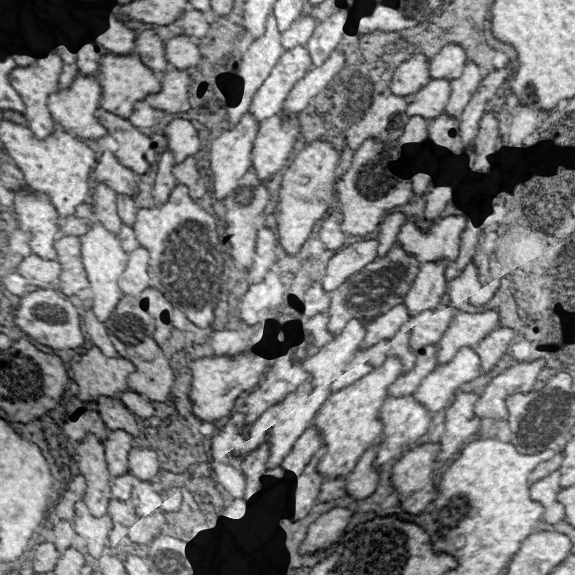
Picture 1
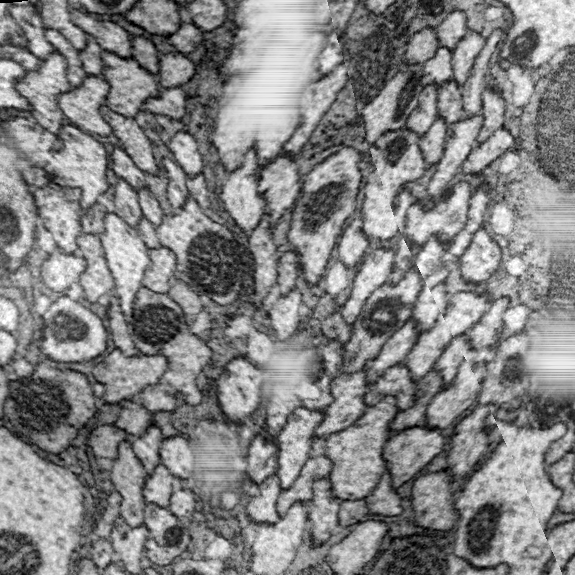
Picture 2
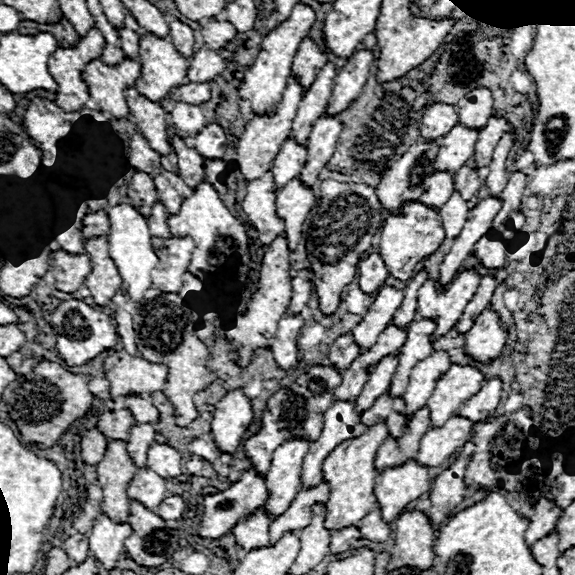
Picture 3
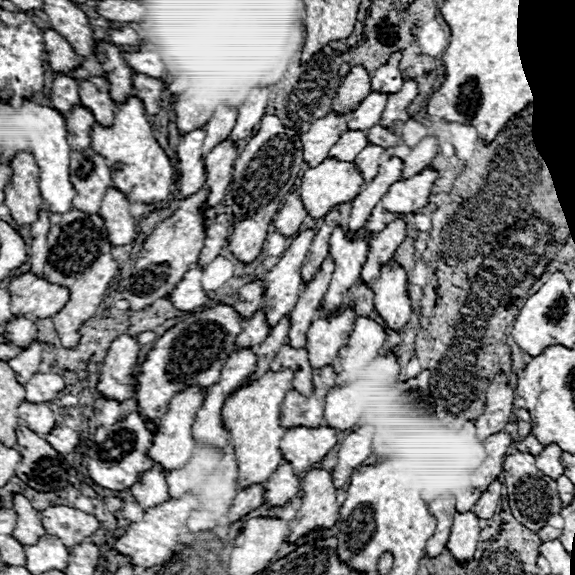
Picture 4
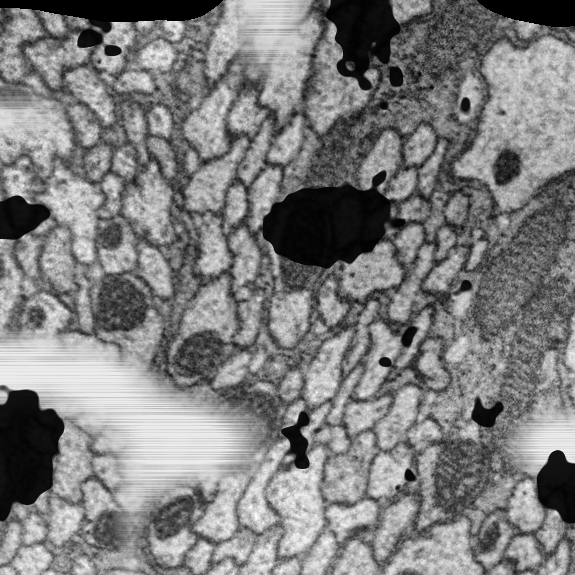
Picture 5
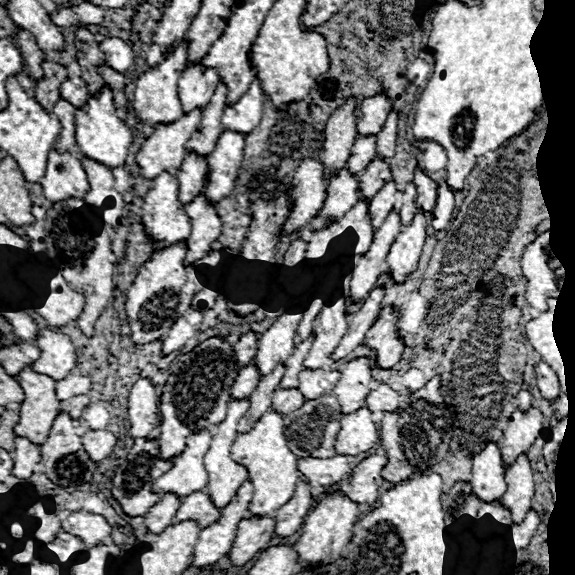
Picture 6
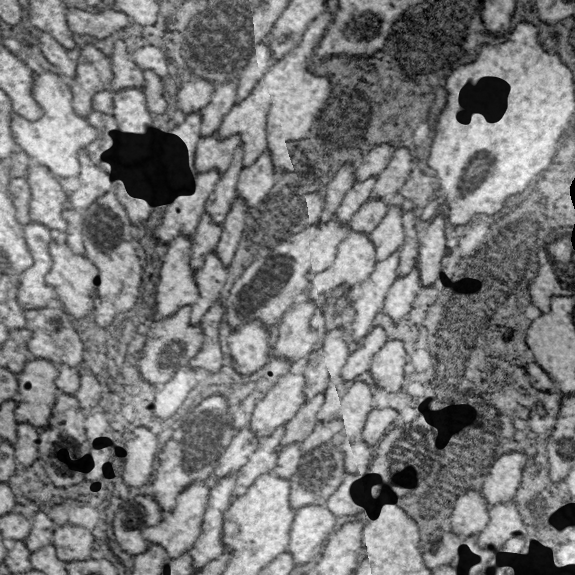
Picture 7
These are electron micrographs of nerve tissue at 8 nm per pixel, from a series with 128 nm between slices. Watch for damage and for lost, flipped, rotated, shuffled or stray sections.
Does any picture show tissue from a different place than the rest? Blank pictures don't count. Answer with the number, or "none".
none

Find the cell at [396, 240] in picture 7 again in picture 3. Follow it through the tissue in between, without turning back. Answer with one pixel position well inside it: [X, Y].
[454, 214]

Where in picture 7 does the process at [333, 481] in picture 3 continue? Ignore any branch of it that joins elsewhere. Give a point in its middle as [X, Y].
[258, 525]

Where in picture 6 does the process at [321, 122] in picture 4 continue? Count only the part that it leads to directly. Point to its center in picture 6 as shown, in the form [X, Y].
[309, 188]

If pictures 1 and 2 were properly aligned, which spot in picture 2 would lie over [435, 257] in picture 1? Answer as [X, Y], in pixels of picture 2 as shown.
[452, 216]

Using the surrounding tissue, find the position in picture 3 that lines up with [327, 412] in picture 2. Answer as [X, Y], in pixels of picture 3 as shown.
[332, 425]

